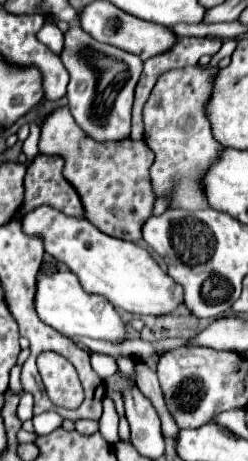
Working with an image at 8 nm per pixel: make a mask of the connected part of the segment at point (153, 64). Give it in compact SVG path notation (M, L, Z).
M179 37L171 49L145 61L141 79L139 79L137 89L135 89L131 139L143 139L141 111L143 111L145 99L149 97L149 91L153 89L153 83L157 81L157 75L161 75L161 71L169 71L173 67L197 65L199 57L217 53L221 49L221 45L223 45L223 41L217 37Z

